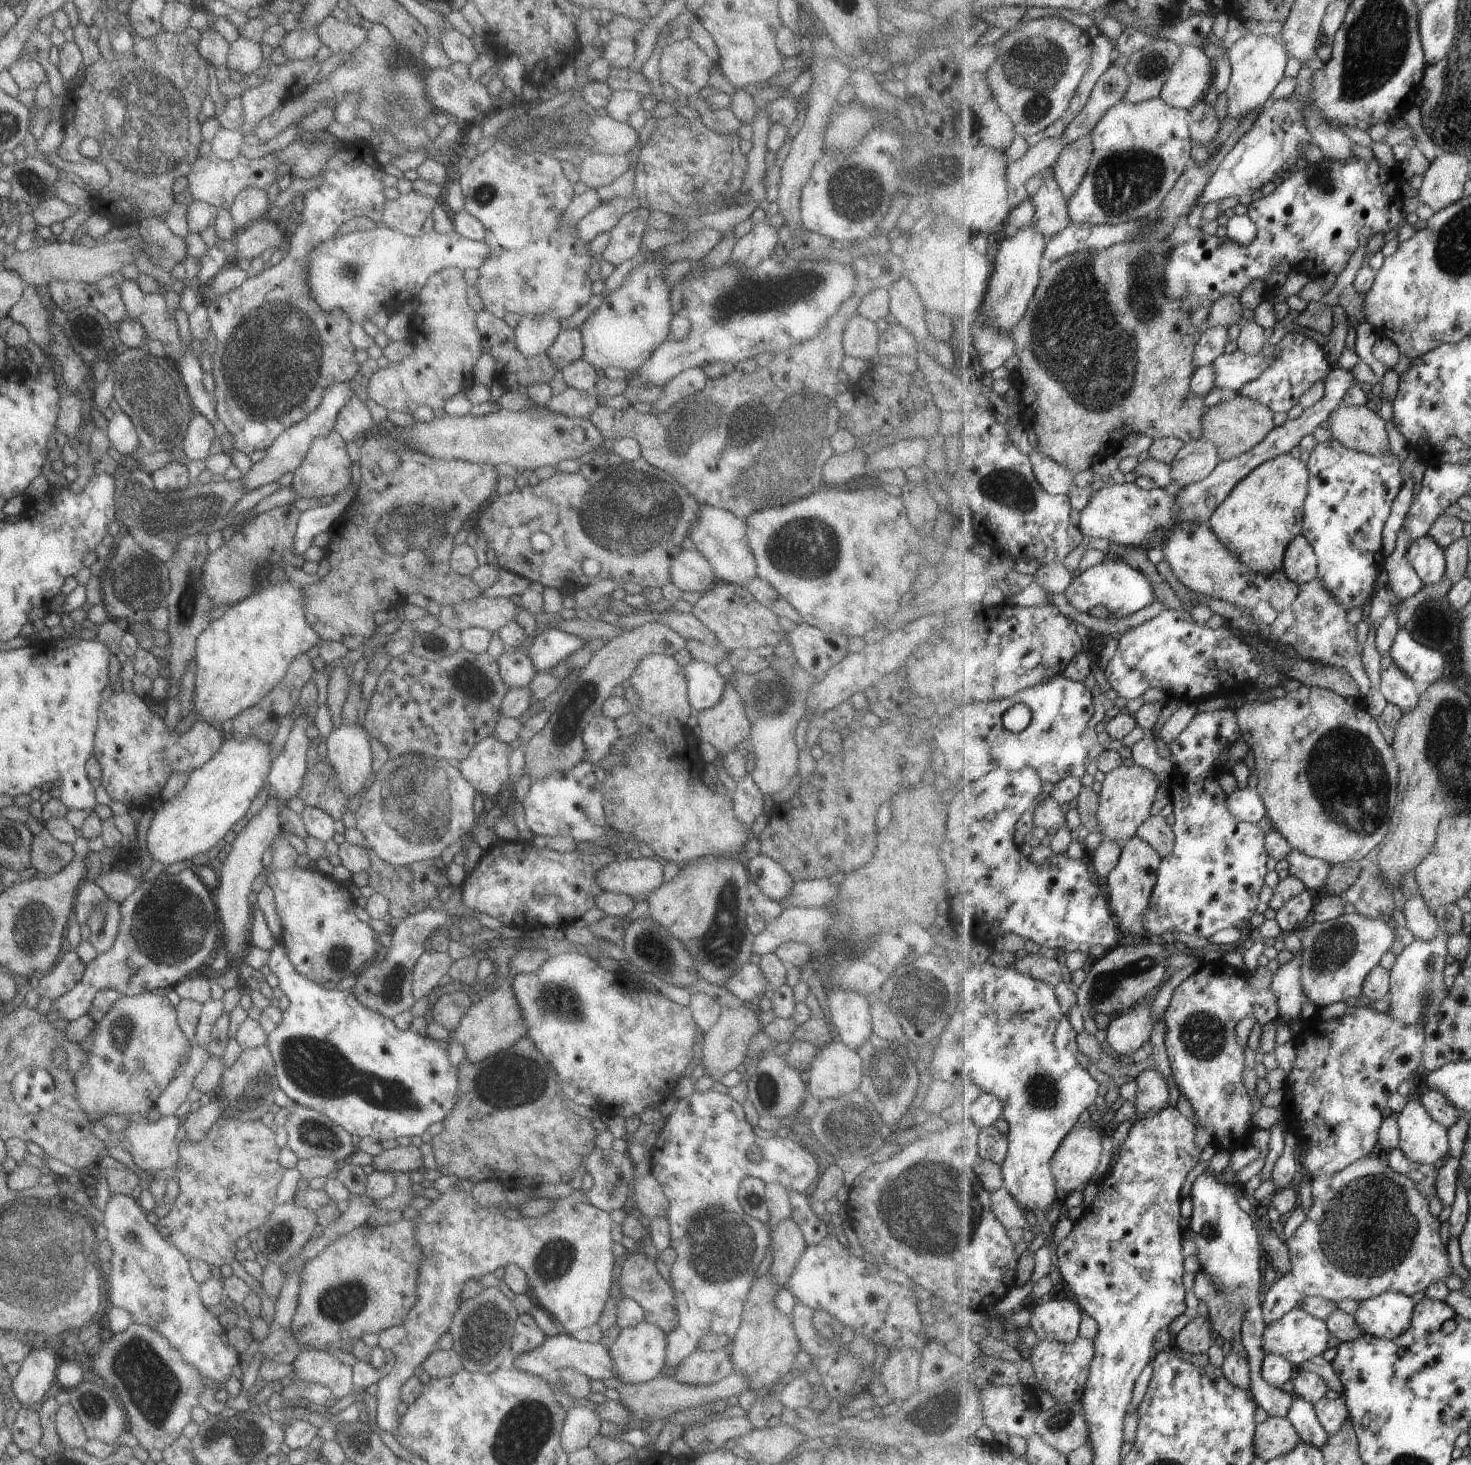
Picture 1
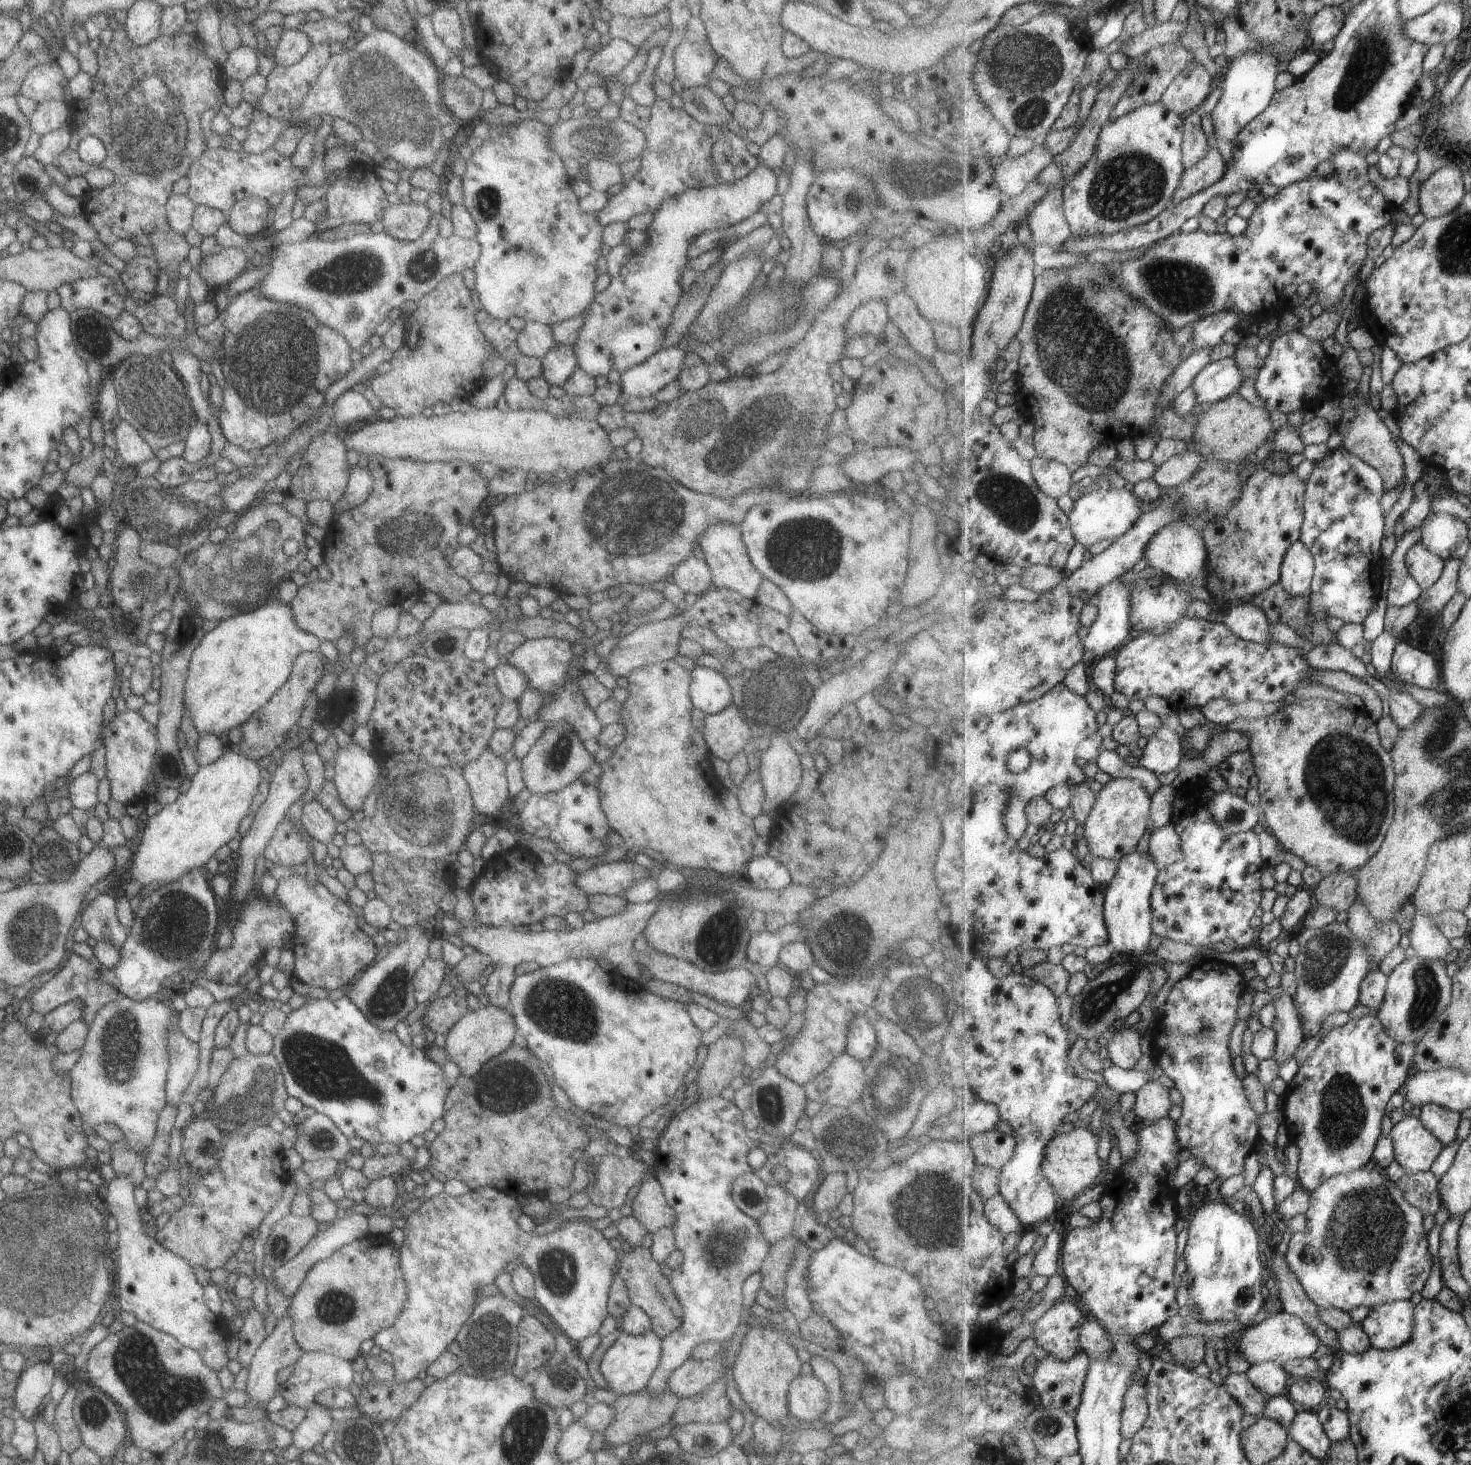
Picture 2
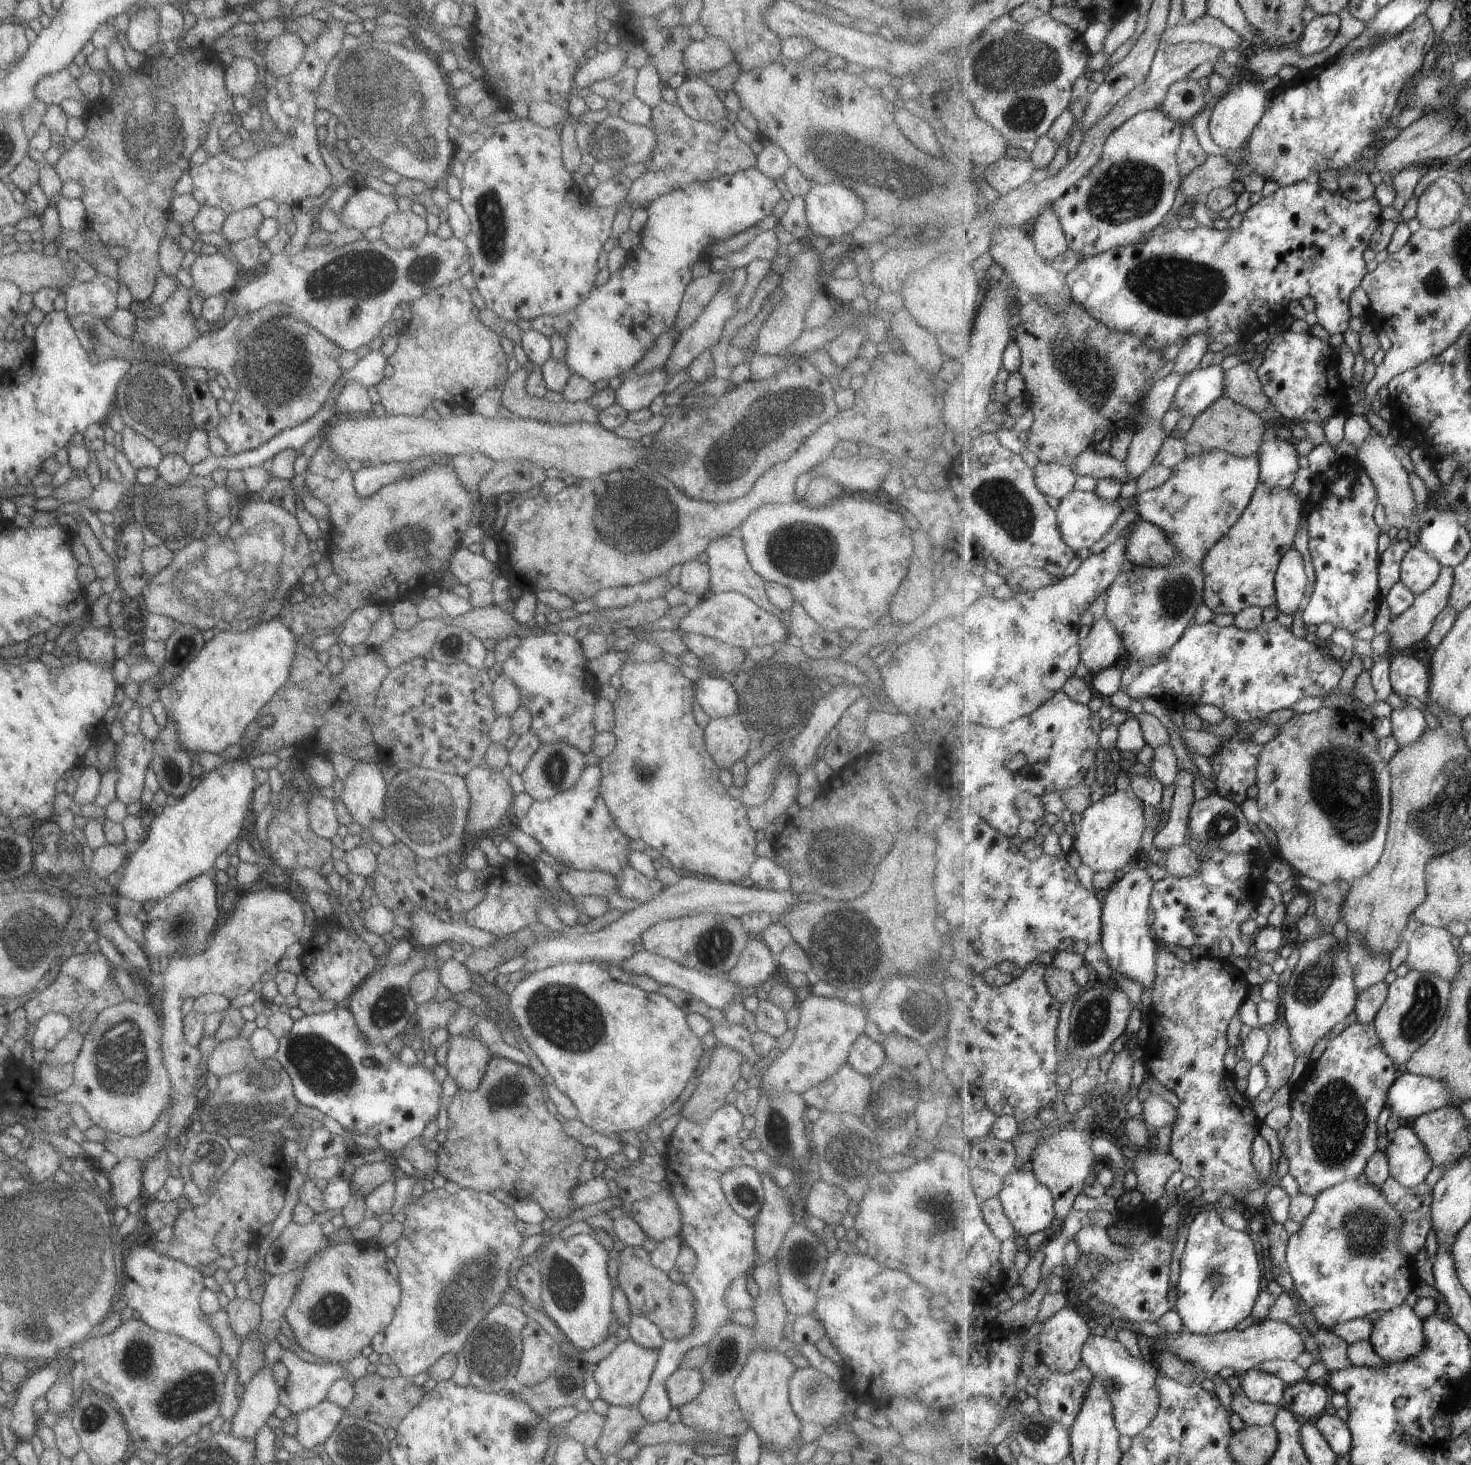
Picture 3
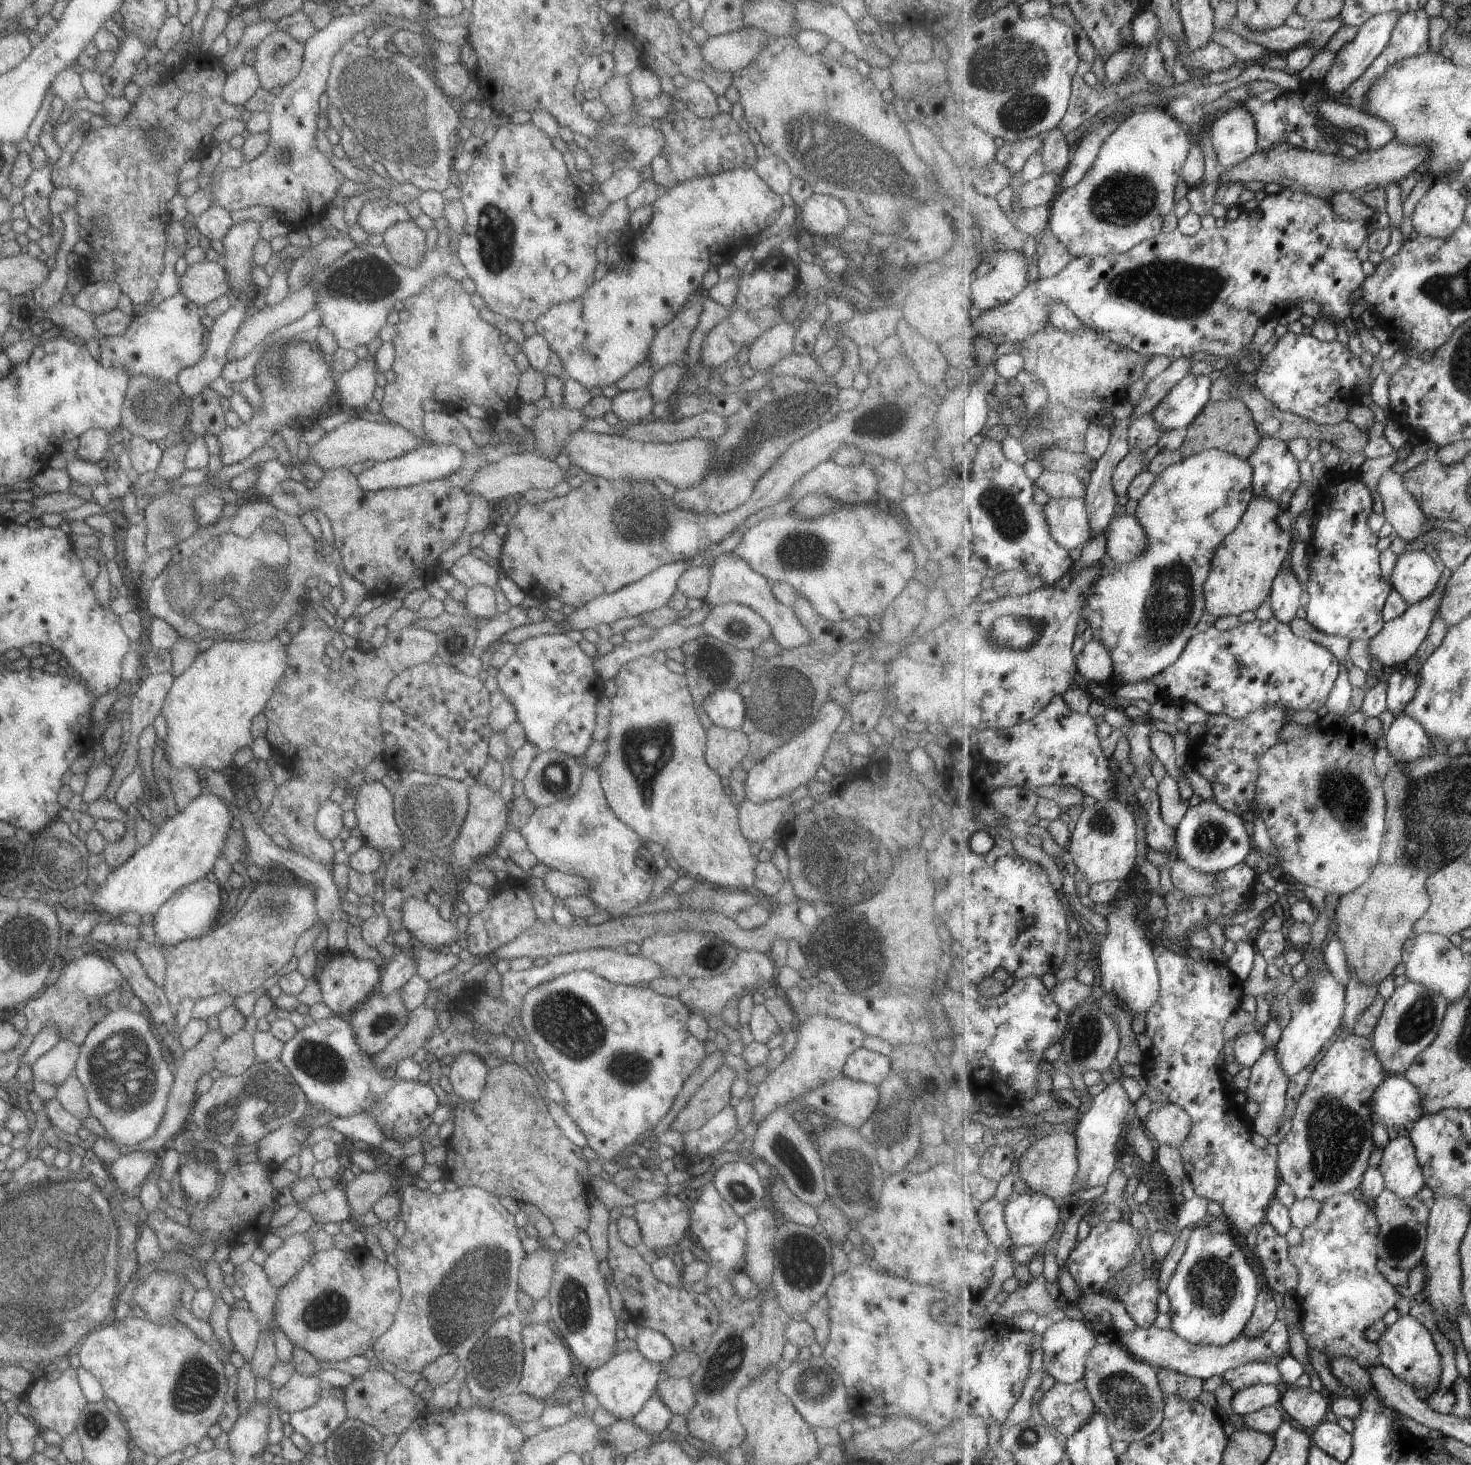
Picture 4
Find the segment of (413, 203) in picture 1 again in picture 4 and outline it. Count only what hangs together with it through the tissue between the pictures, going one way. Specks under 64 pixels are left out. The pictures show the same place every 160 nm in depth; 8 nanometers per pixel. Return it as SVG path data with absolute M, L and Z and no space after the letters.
M411 218L392 224L381 236L382 245L397 264L413 268L420 263L426 249L425 232Z

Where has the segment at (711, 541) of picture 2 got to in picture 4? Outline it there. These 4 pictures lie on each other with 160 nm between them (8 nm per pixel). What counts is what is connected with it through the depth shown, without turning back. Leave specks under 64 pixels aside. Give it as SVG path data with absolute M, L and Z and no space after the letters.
M722 553L714 559L709 567L710 579L703 602L707 606L717 606L733 601L745 605L756 612L765 622L770 630L770 636L782 649L800 647L811 644L809 632L801 626L791 607L781 604L772 595L769 581L760 574L753 572L749 565L731 553Z

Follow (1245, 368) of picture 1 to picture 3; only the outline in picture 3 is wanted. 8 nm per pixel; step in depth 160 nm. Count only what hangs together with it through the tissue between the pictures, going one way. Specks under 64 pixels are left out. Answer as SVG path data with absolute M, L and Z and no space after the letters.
M1218 365L1197 368L1184 376L1171 410L1181 411L1183 417L1196 417L1224 396L1225 371Z

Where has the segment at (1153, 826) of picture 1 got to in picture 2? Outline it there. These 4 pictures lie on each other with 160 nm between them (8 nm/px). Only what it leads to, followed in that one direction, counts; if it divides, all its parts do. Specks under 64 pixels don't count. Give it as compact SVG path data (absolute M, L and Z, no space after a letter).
M1166 824L1150 835L1149 855L1161 867L1171 866L1183 859L1182 842L1175 824Z

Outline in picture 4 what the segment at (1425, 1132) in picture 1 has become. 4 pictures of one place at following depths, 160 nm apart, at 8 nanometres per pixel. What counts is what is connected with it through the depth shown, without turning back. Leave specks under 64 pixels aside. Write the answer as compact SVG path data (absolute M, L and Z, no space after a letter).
M1400 1132L1383 1150L1379 1168L1385 1177L1386 1188L1404 1199L1417 1196L1426 1185L1426 1178L1416 1155L1416 1145L1406 1132Z

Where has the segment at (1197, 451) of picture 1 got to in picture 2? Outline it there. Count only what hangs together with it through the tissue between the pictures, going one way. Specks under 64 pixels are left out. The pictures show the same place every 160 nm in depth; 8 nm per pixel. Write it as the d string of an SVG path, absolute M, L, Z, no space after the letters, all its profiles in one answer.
M1189 442L1188 449L1183 454L1158 466L1151 479L1161 488L1179 487L1185 480L1189 480L1204 462L1204 456L1194 451L1194 442Z

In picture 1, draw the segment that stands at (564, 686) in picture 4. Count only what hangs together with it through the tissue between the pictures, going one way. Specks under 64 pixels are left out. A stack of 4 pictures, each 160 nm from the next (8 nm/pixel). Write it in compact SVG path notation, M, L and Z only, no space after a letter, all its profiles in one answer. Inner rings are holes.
M545 628L532 639L531 646L524 649L532 667L537 671L549 671L557 662L567 659L585 640L557 629ZM597 713L587 721L582 730L583 761L595 764L605 764L605 756L609 754L610 746L617 739L618 730L613 721Z

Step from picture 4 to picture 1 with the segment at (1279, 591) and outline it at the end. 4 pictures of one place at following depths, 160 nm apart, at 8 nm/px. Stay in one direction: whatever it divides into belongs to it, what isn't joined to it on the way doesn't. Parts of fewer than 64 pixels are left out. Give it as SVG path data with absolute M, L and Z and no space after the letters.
M1299 535L1288 546L1283 570L1297 584L1304 585L1318 578L1318 556L1313 545Z

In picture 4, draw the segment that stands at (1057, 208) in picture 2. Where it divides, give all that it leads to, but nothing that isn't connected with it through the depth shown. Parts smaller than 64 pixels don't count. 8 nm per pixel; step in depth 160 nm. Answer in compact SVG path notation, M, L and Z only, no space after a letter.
M1047 232L1038 241L1036 256L1039 266L1039 276L1050 279L1057 276L1072 260L1067 245L1053 232Z

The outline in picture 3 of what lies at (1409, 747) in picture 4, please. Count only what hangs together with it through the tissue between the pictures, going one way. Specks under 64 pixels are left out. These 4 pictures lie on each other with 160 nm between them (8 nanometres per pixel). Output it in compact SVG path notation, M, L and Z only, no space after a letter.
M1407 706L1394 710L1392 714L1392 735L1401 746L1416 743L1427 731L1427 718L1420 709Z

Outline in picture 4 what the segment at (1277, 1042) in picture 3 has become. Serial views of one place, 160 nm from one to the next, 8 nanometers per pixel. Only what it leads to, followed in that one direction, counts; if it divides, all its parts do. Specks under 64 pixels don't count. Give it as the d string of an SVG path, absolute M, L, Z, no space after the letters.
M1275 1046L1267 1049L1251 1067L1249 1085L1245 1090L1250 1100L1257 1102L1259 1110L1251 1120L1252 1130L1270 1139L1283 1124L1285 1094L1289 1076L1281 1068Z

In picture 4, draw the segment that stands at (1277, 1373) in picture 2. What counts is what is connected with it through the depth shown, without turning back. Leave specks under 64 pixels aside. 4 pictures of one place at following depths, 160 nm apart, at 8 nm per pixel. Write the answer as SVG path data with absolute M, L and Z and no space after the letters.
M1258 1384L1234 1393L1231 1399L1231 1412L1244 1417L1265 1407L1279 1405L1282 1391L1277 1385Z

